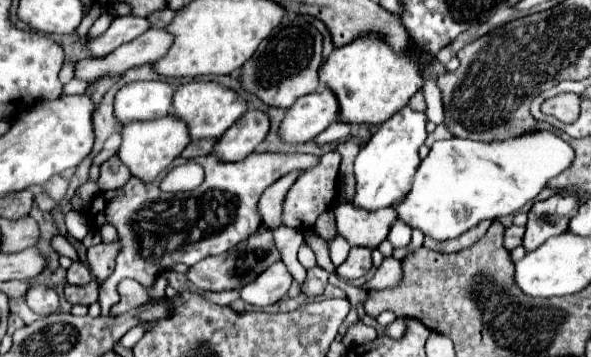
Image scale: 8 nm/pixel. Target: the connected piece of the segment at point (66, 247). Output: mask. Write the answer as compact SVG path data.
M61 234L52 238L51 246L59 255L65 255L65 257L69 257L69 259L73 259L73 261L79 259L77 258L77 249L75 249L75 247L67 241L66 237Z

